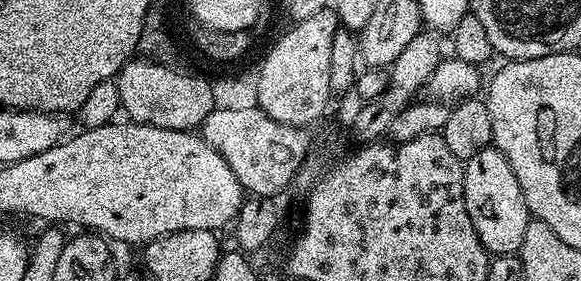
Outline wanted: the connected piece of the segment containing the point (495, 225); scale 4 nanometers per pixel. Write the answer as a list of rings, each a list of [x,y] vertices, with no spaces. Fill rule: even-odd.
[[[487,148],[476,152],[476,156],[465,159],[462,199],[472,228],[487,255],[514,256],[521,251],[524,228],[528,228],[532,215],[526,207],[524,192],[520,192],[516,174],[498,149]]]

